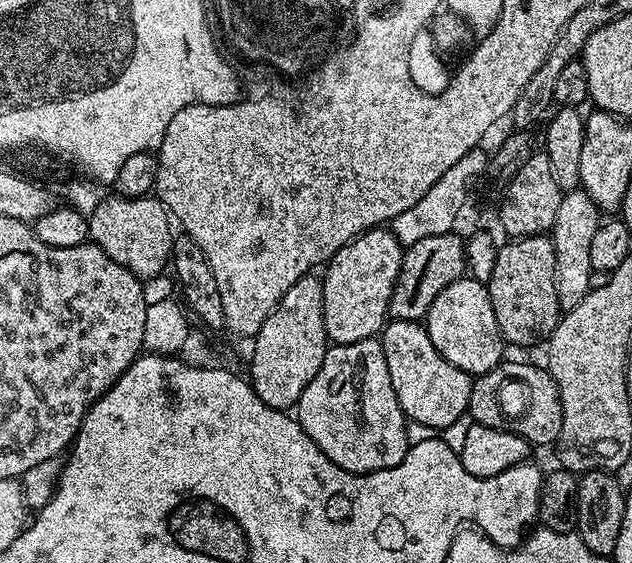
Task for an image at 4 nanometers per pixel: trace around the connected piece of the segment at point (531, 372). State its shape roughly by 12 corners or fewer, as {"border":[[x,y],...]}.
{"border":[[503,362],[471,383],[476,424],[553,445],[560,390]]}

